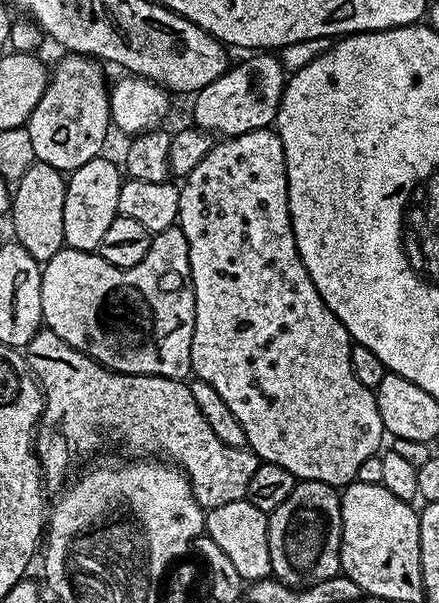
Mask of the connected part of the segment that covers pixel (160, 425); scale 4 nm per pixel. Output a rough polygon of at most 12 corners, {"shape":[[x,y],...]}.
{"shape":[[47,327],[26,360],[68,433],[175,463],[205,511],[262,463],[191,384],[116,373]]}

